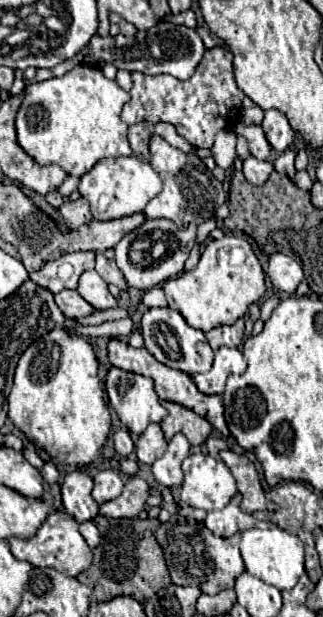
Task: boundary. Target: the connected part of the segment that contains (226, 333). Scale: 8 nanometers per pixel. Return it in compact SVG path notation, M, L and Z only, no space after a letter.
M240 318L232 326L220 326L210 330L206 336L212 350L216 352L220 346L240 346L243 343L244 331L245 322L243 318Z

